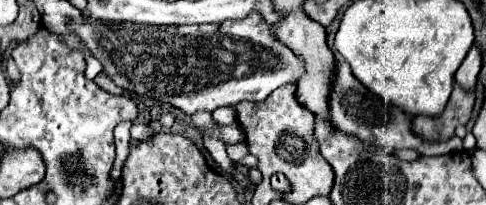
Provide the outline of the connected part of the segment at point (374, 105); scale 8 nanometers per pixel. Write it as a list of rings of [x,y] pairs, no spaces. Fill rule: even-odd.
[[[347,61],[335,63],[331,93],[329,93],[329,117],[333,125],[339,127],[339,131],[357,135],[359,139],[367,139],[371,143],[377,143],[389,149],[417,149],[421,155],[449,155],[449,153],[463,151],[463,141],[459,137],[451,137],[449,141],[443,141],[443,143],[429,143],[411,135],[411,129],[407,125],[409,123],[407,115],[399,107],[395,109],[391,103],[387,103],[385,99],[379,99],[379,95],[369,91],[365,85],[361,85],[353,77]]]

